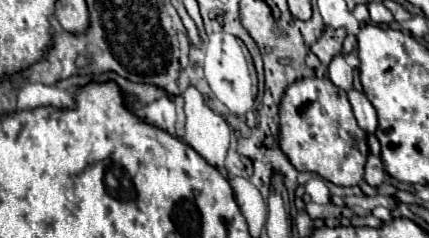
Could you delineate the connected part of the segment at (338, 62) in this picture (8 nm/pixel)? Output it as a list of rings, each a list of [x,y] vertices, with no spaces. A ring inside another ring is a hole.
[[[336,55],[328,67],[328,77],[330,81],[344,89],[344,91],[350,91],[352,89],[352,67],[344,61],[342,55]]]

